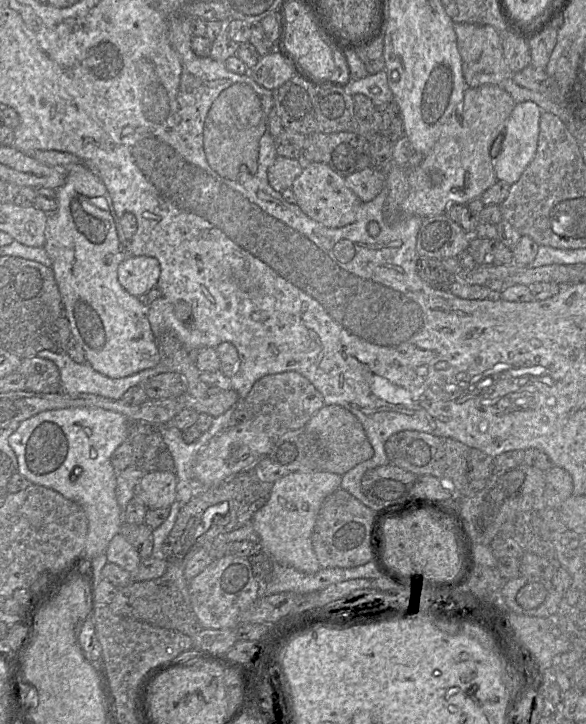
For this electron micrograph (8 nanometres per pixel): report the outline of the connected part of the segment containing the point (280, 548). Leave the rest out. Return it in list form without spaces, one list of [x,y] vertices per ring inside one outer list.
[[[296,471],[289,473],[272,485],[266,504],[255,512],[251,519],[254,530],[259,536],[258,545],[273,561],[295,568],[305,574],[314,574],[321,569],[312,546],[312,534],[316,519],[325,498],[340,488],[342,475],[324,471]]]

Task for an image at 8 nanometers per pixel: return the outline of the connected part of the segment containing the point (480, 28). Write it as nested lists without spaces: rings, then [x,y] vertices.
[[[454,23],[457,47],[462,59],[462,73],[466,87],[486,84],[499,85],[511,73],[503,56],[500,33],[491,25],[475,23]]]

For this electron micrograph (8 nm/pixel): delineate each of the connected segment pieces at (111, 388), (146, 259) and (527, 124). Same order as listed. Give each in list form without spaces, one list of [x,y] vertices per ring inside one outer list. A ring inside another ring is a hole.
[[[41,350],[38,357],[54,362],[60,373],[60,392],[67,394],[95,394],[105,398],[119,400],[132,386],[143,384],[148,378],[159,373],[170,372],[162,364],[162,359],[153,368],[145,369],[122,378],[107,377],[92,368],[87,362],[76,363],[67,353]]]
[[[131,255],[117,269],[121,286],[129,294],[139,298],[157,285],[160,272],[159,261],[150,256]]]
[[[524,101],[515,104],[513,111],[505,122],[505,127],[500,134],[505,135],[498,150],[498,155],[493,157],[496,152],[498,142],[493,142],[490,155],[498,181],[507,182],[509,185],[519,180],[524,170],[533,160],[538,146],[541,108],[533,101]]]

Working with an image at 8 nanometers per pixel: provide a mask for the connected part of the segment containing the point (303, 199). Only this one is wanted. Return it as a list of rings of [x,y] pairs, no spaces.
[[[320,162],[305,163],[302,173],[294,180],[292,190],[296,204],[311,219],[330,228],[341,228],[356,220],[362,201],[347,186],[342,177],[328,165]]]

